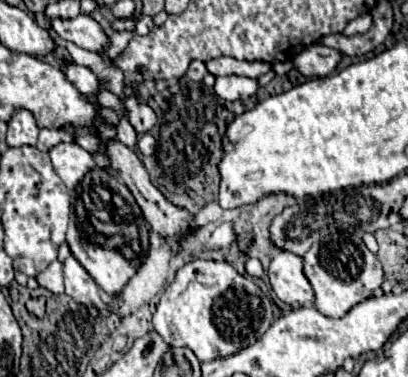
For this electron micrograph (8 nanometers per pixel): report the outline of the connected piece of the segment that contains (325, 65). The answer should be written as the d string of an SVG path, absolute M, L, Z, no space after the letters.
M313 44L313 46L307 46L301 54L297 54L293 62L303 76L313 78L313 76L329 76L339 64L339 60L341 60L339 50Z

